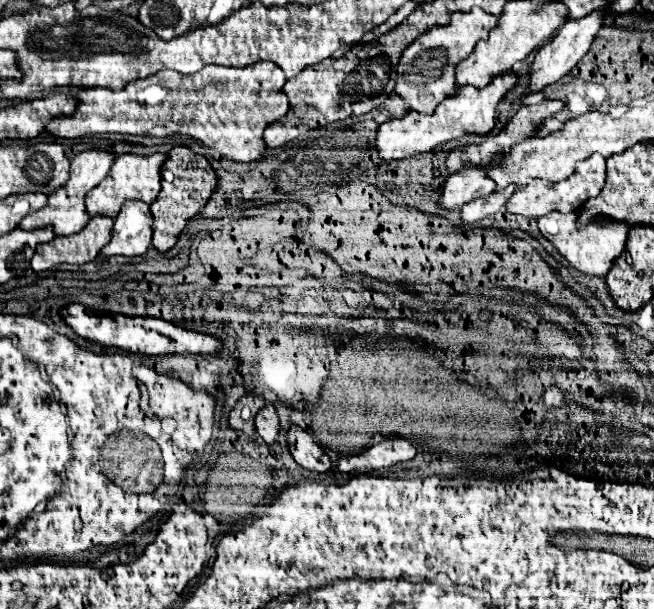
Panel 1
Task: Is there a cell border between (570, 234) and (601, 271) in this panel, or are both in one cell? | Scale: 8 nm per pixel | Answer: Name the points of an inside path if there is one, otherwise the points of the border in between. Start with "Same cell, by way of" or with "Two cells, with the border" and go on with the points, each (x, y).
Same cell, by way of (591, 251)

